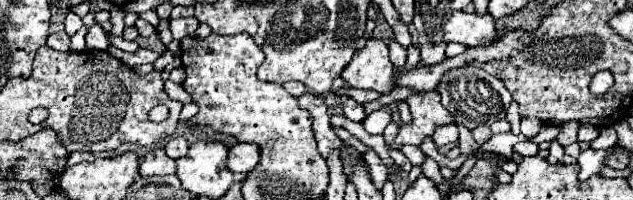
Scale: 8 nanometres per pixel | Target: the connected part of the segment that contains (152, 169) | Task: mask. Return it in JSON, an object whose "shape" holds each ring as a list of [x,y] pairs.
{"shape":[[[152,150],[140,160],[140,176],[168,176],[176,174],[176,162],[164,150]]]}

